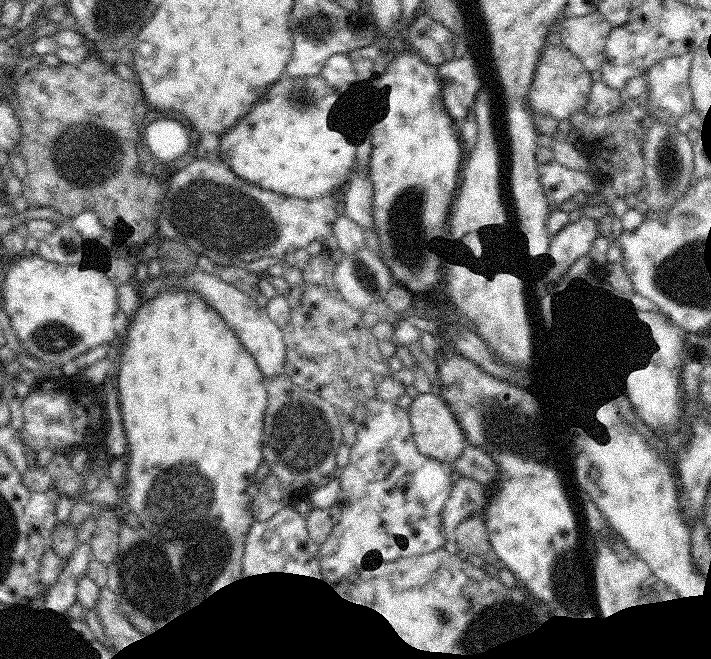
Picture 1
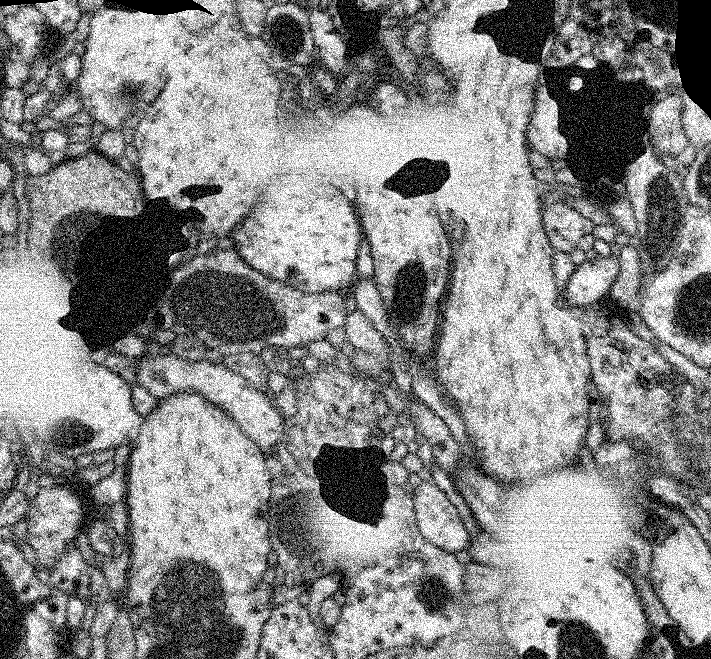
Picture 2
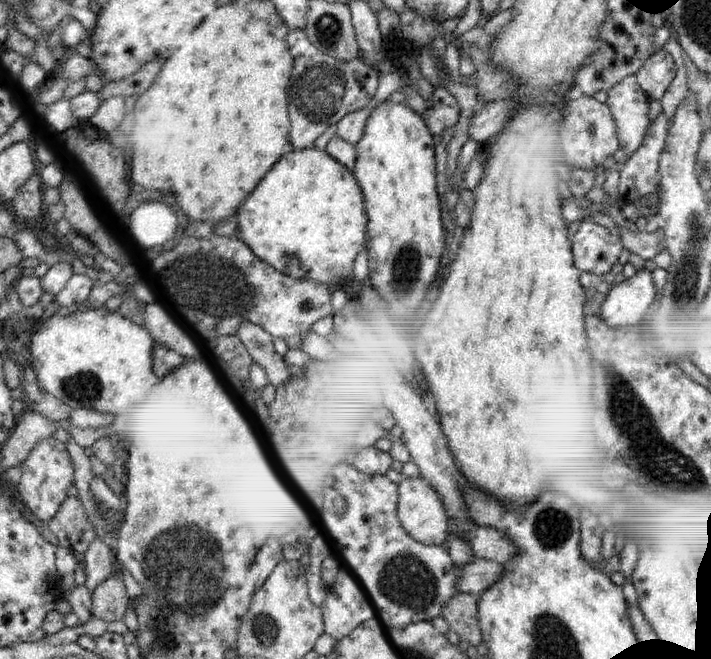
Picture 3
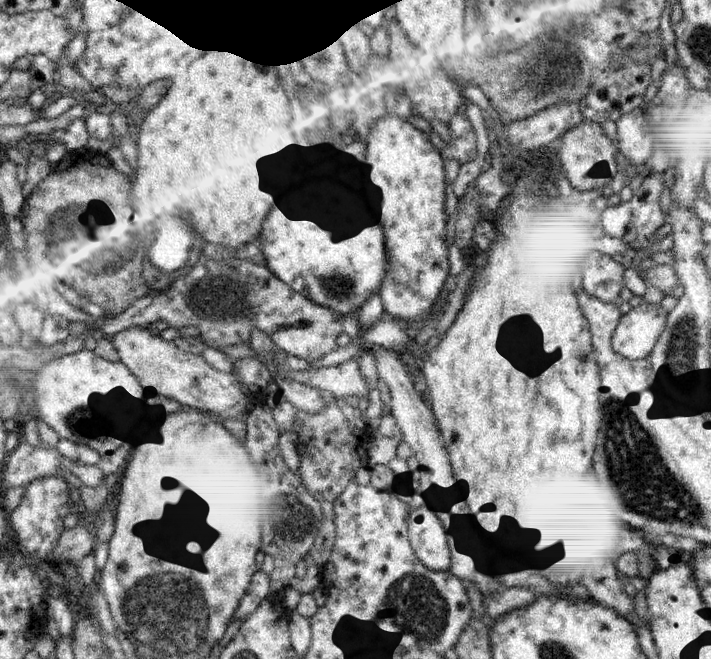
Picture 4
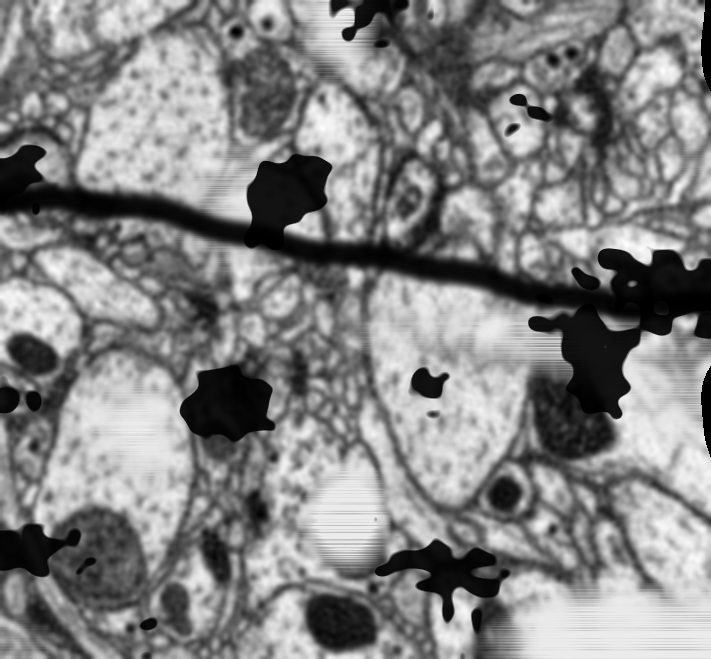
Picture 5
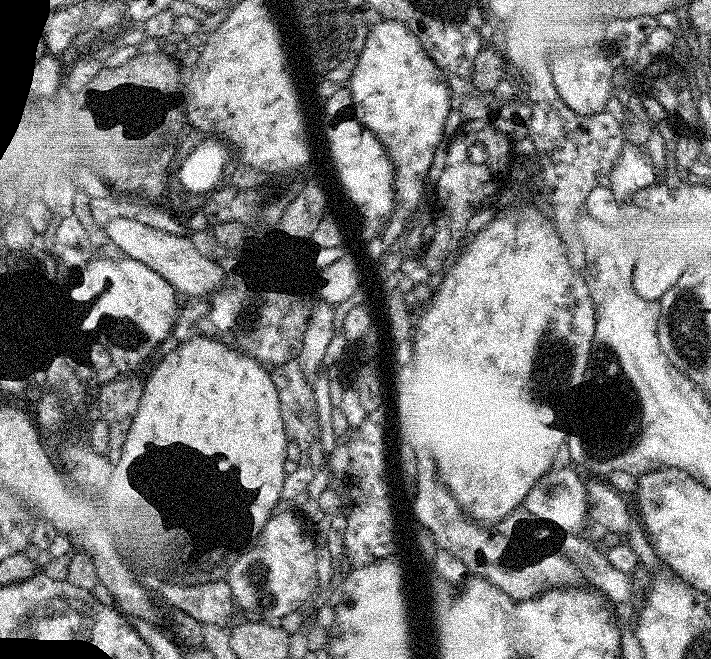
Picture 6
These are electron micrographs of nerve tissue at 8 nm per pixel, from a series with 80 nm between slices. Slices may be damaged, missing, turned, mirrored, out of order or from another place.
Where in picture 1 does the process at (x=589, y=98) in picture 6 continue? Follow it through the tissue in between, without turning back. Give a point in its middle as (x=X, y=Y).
(x=561, y=88)

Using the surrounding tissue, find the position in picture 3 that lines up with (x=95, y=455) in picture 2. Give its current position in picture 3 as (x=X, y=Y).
(x=97, y=409)

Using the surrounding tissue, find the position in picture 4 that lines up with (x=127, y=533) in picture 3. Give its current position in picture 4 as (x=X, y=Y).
(x=113, y=569)

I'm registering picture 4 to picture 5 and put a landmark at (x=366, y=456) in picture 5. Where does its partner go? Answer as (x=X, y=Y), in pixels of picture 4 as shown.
(x=432, y=521)

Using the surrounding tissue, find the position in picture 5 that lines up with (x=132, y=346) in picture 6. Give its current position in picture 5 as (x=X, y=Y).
(x=46, y=371)

